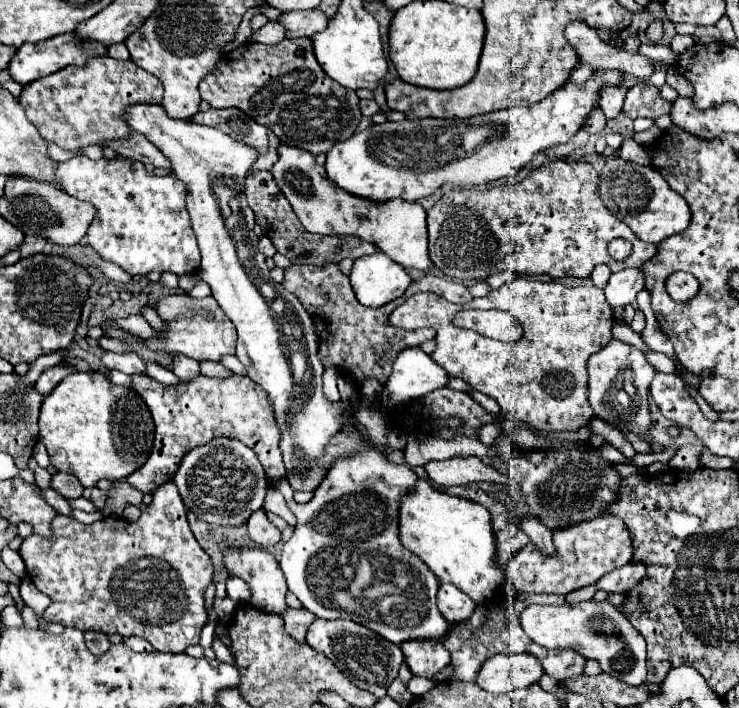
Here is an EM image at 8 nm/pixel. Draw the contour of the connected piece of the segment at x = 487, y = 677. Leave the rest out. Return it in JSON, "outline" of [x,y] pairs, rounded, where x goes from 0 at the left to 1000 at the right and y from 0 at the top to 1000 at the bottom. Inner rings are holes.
{"outline":[[[670,924],[648,946],[645,966],[659,977],[691,977],[729,963],[735,955],[729,929],[719,924]]]}

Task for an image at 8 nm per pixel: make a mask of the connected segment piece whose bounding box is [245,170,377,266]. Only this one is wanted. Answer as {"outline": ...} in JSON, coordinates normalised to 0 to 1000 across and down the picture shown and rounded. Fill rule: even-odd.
{"outline":[[[361,240],[340,243],[332,251],[332,277],[337,285],[337,294],[345,299],[345,314],[356,322],[356,331],[369,339],[378,359],[388,362],[394,373],[424,373],[424,376],[440,376],[440,373],[459,373],[464,364],[483,367],[497,359],[507,359],[510,350],[499,342],[491,342],[480,333],[432,333],[410,325],[405,308],[394,297],[394,288],[388,280],[383,280],[383,271],[378,263],[372,263],[372,254]]]}

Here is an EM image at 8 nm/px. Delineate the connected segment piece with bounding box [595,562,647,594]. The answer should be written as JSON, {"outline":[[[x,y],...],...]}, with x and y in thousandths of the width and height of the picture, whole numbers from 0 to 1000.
{"outline":[[[851,794],[848,799],[840,799],[838,805],[829,805],[827,811],[821,811],[821,816],[813,816],[805,828],[811,833],[821,833],[821,836],[848,836],[854,833],[854,828],[865,825],[865,816],[870,816],[873,802],[867,794]]]}

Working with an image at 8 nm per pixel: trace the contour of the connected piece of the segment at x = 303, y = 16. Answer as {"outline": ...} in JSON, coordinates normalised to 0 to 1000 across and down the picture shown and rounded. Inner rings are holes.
{"outline":[[[396,14],[386,17],[378,31],[388,40],[388,54],[421,54],[424,48],[442,40],[445,25],[434,14]]]}

